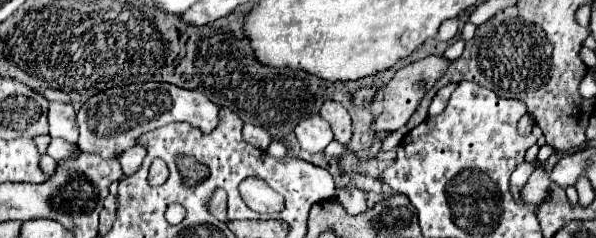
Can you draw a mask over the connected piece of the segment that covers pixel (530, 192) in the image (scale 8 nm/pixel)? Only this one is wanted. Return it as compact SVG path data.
M537 167L523 189L523 199L527 201L527 205L535 209L547 197L547 189L551 183L553 181L549 179L549 173L543 171L543 167Z

